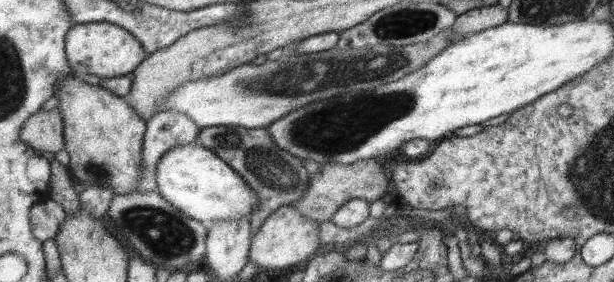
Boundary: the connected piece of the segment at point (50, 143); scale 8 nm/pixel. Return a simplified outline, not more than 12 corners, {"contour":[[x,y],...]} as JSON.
{"contour":[[39,110],[23,121],[20,141],[30,151],[64,149],[59,110]]}

